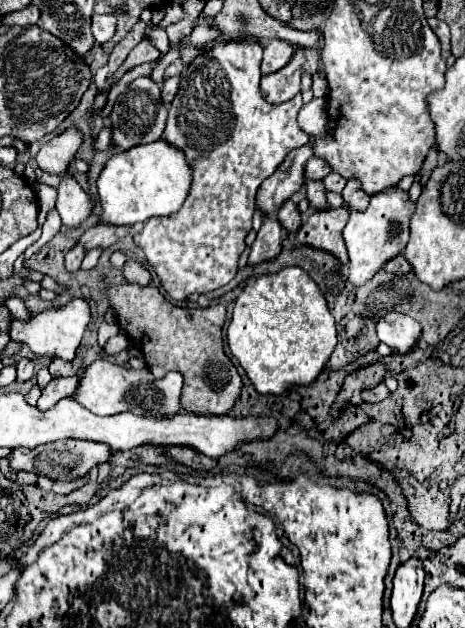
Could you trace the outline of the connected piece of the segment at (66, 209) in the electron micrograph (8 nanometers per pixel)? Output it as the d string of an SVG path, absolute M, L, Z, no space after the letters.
M70 168L58 186L58 202L56 210L62 218L64 226L78 226L84 222L92 212L90 196L80 188L74 180L74 170Z

